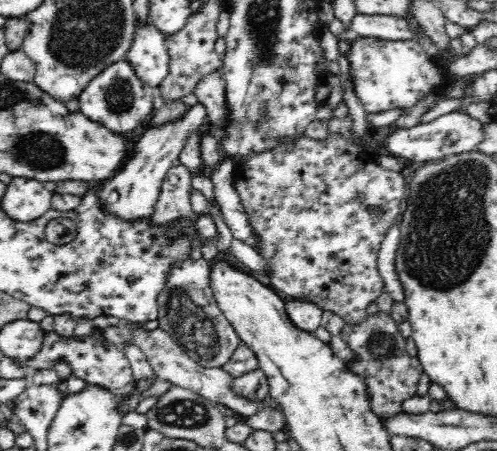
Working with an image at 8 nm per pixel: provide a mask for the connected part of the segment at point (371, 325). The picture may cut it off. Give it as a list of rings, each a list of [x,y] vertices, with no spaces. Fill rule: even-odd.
[[[379,310],[369,315],[361,324],[346,324],[340,334],[356,354],[353,361],[346,362],[346,366],[352,373],[364,379],[370,409],[381,418],[390,418],[403,412],[402,402],[418,394],[416,388],[423,372],[423,366],[418,358],[406,352],[406,339],[401,336],[398,327],[392,316]]]

